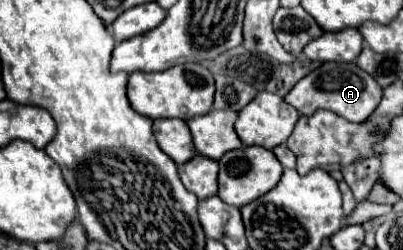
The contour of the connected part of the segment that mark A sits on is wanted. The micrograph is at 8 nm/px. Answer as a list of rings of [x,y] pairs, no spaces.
[[[322,63],[318,69],[306,75],[306,79],[300,79],[294,89],[286,95],[286,101],[300,113],[300,115],[314,115],[318,109],[332,111],[340,117],[344,117],[350,123],[362,123],[366,121],[372,111],[378,107],[382,99],[382,87],[366,75],[356,63]]]

